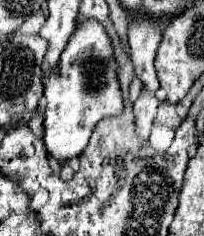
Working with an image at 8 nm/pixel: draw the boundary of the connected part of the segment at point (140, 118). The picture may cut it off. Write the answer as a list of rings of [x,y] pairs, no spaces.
[[[142,90],[138,100],[134,102],[134,116],[136,116],[134,122],[136,122],[136,134],[140,140],[148,140],[158,104],[160,104],[158,98],[154,94],[146,94],[146,90]]]

